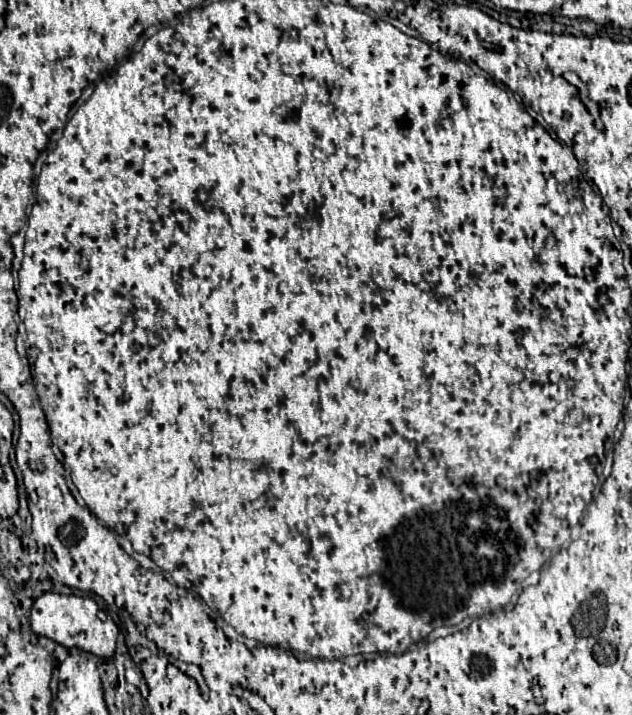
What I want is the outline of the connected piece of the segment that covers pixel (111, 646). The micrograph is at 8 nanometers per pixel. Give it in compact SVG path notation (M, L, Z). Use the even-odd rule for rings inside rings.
M44 593L42 597L36 599L32 613L30 613L30 627L36 635L44 635L64 647L78 647L82 651L88 651L98 657L110 657L114 655L116 649L116 637L118 637L118 627L112 621L112 617L104 615L104 619L98 617L98 605L90 597L76 597L76 595L58 595L58 593Z

